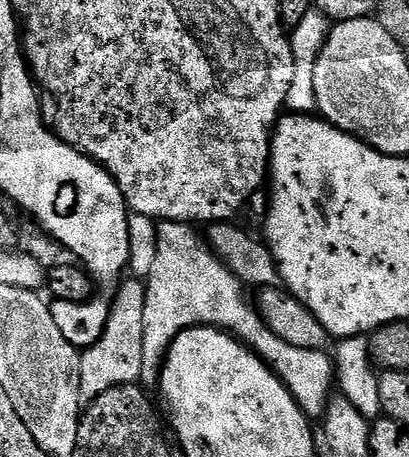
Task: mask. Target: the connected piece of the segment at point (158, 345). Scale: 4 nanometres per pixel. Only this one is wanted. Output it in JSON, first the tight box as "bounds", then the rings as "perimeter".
{"bounds":[140,222,335,420],"perimeter":[[[161,222],[157,227],[155,265],[145,282],[146,304],[143,317],[143,362],[140,381],[156,387],[161,380],[161,365],[170,344],[184,330],[206,325],[209,306],[213,306],[212,325],[244,342],[259,355],[291,392],[299,408],[311,420],[324,415],[335,390],[333,359],[324,350],[295,348],[267,328],[256,305],[245,293],[246,287],[229,271],[229,267],[209,249],[192,225],[183,222]]]}

